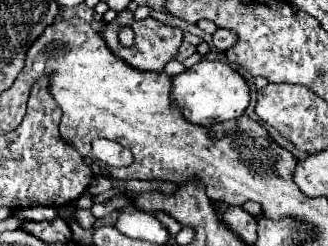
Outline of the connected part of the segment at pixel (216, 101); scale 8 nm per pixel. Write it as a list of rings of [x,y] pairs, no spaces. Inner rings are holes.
[[[202,59],[200,63],[192,65],[190,69],[186,69],[184,73],[176,75],[172,81],[172,95],[174,95],[174,103],[180,107],[180,111],[188,117],[188,119],[200,119],[200,121],[228,121],[228,119],[236,119],[244,113],[244,109],[250,103],[250,87],[246,83],[246,79],[232,69],[228,63],[224,61],[208,61]]]

